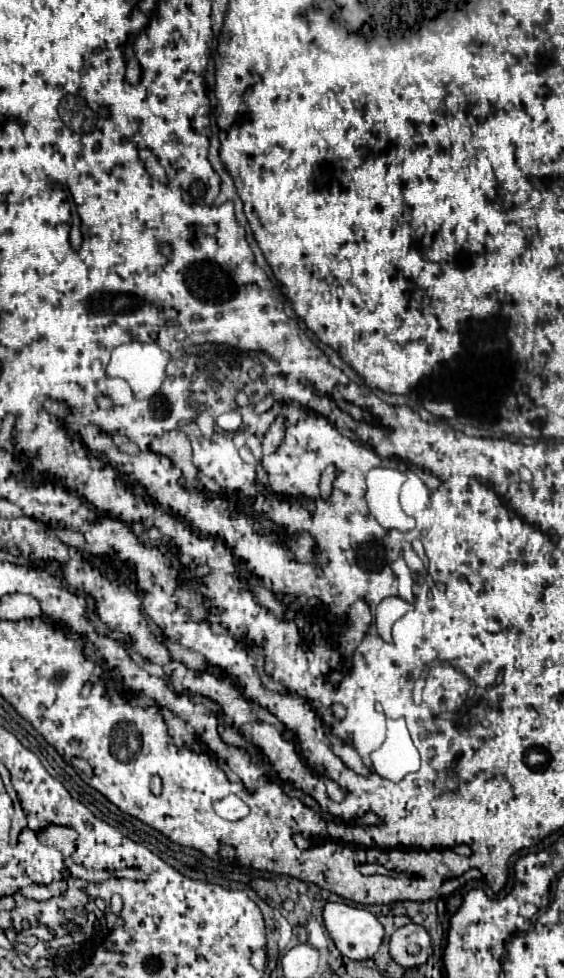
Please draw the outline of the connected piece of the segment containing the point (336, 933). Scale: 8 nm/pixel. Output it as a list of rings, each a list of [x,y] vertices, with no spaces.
[[[328,902],[324,906],[324,924],[336,948],[352,960],[366,960],[382,944],[384,928],[374,914],[364,908]]]

